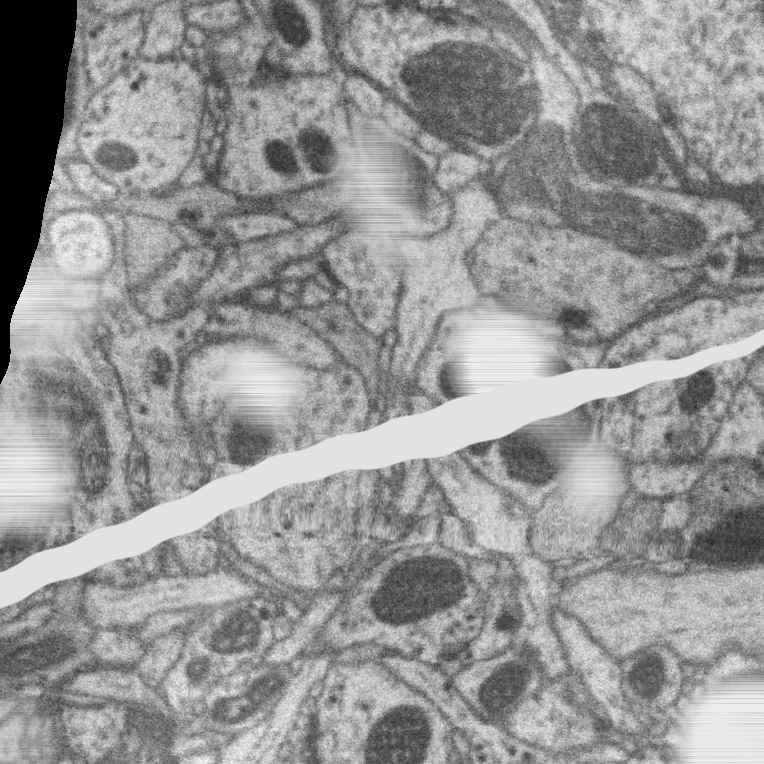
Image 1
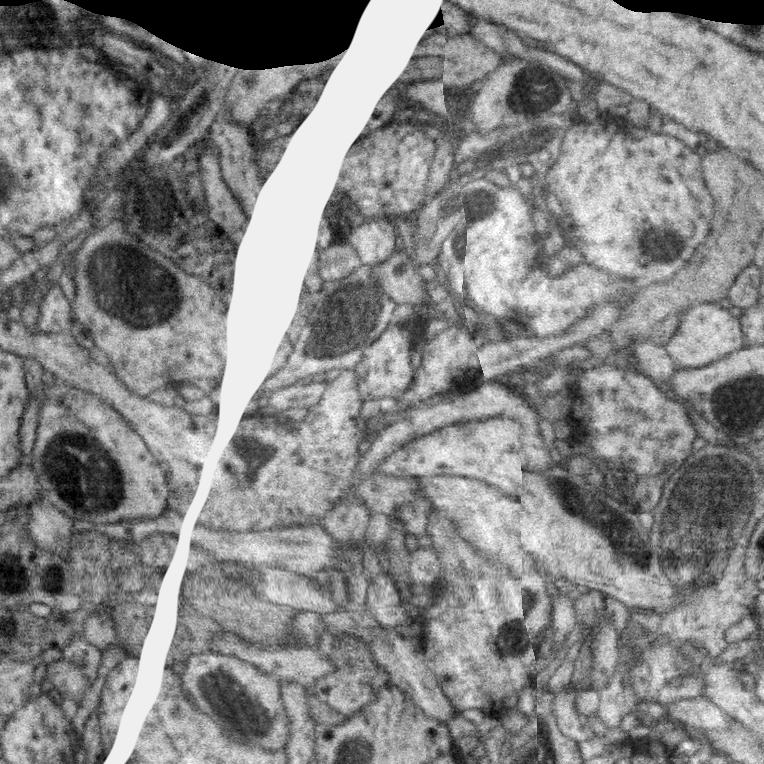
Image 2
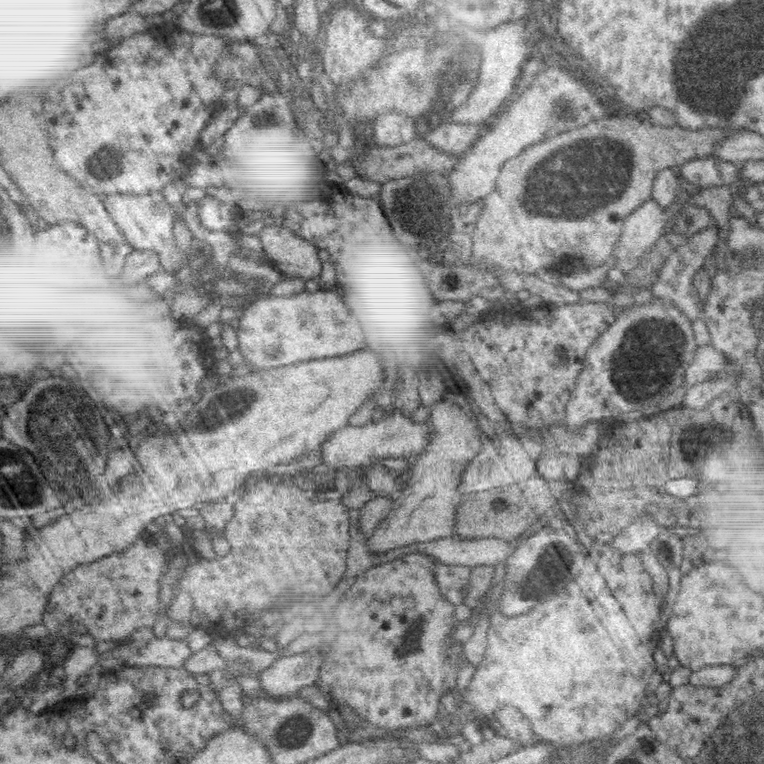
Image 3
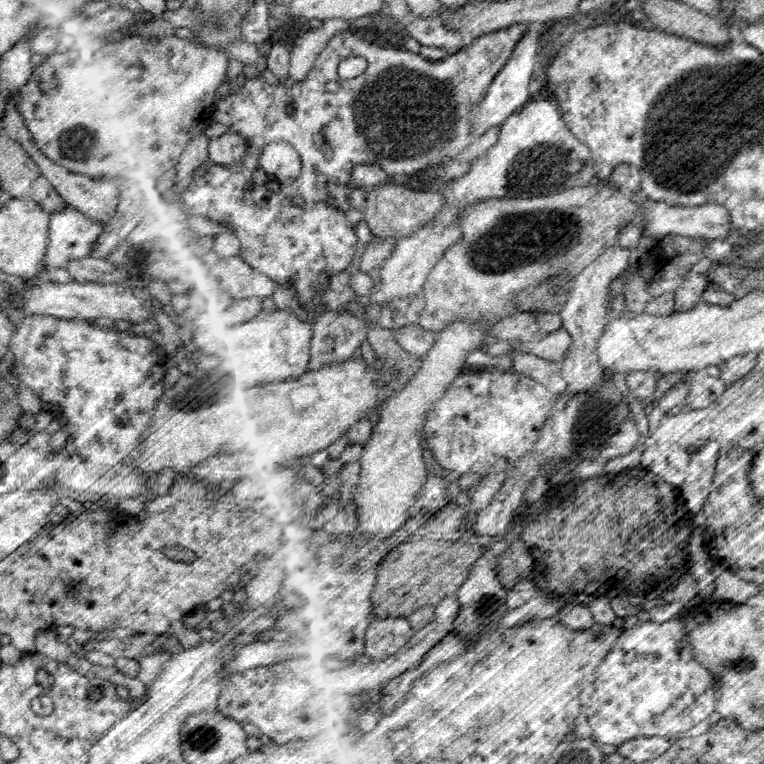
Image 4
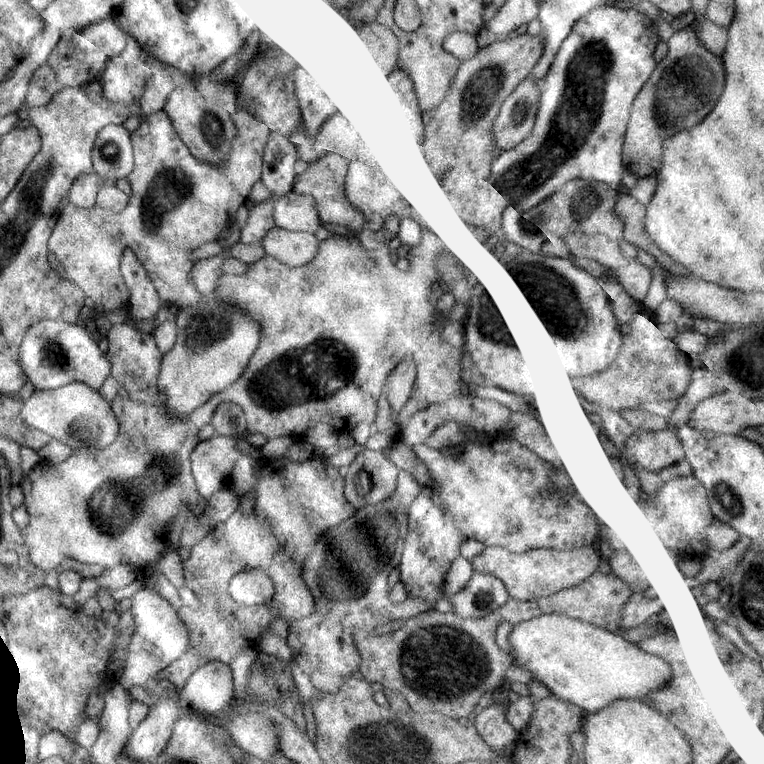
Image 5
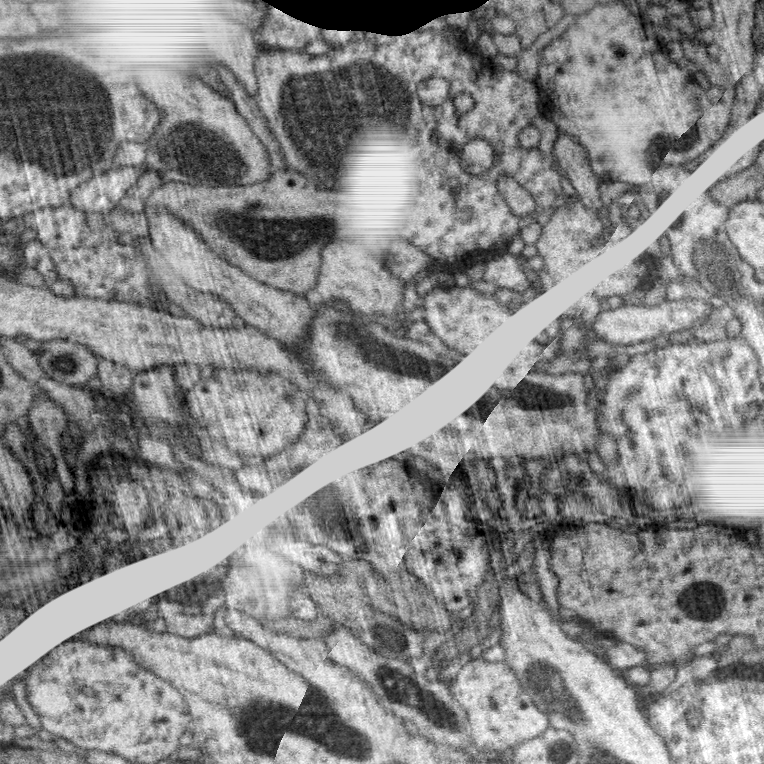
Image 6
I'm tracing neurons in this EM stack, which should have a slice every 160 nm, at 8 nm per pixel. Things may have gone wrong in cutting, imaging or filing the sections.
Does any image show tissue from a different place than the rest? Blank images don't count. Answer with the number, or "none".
5

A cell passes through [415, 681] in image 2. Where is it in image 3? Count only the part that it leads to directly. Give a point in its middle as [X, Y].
[425, 512]

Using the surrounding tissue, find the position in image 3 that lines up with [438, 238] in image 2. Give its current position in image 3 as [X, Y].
[313, 128]

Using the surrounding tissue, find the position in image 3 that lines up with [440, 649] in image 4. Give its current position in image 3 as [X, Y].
[517, 599]

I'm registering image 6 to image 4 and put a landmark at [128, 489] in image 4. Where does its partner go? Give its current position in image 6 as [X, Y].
[652, 506]

